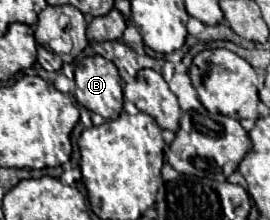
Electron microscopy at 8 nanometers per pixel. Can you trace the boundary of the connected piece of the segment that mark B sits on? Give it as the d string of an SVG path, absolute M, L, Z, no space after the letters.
M90 56L78 62L74 98L90 112L100 114L104 120L114 120L122 112L124 96L120 86L120 74L116 66L102 58Z

